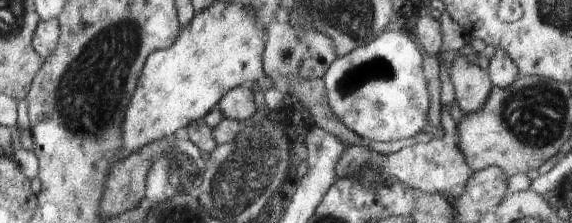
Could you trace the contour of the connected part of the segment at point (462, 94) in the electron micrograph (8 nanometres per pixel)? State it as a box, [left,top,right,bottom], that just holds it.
[448,53,492,116]

